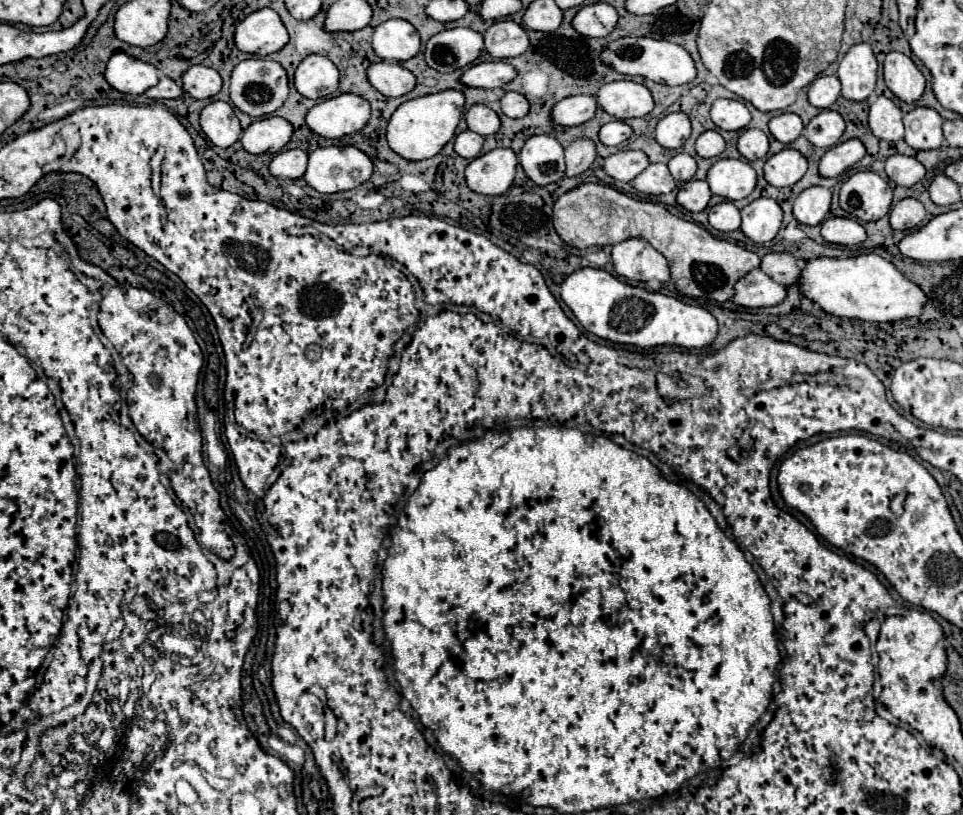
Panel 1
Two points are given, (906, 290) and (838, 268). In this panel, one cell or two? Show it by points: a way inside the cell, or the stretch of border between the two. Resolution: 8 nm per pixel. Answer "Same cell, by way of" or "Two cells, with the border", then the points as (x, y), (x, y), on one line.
Same cell, by way of (874, 276)

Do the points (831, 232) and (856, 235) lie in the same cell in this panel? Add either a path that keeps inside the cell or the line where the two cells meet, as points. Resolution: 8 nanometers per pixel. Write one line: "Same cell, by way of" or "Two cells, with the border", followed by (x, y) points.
Same cell, by way of (843, 234)

